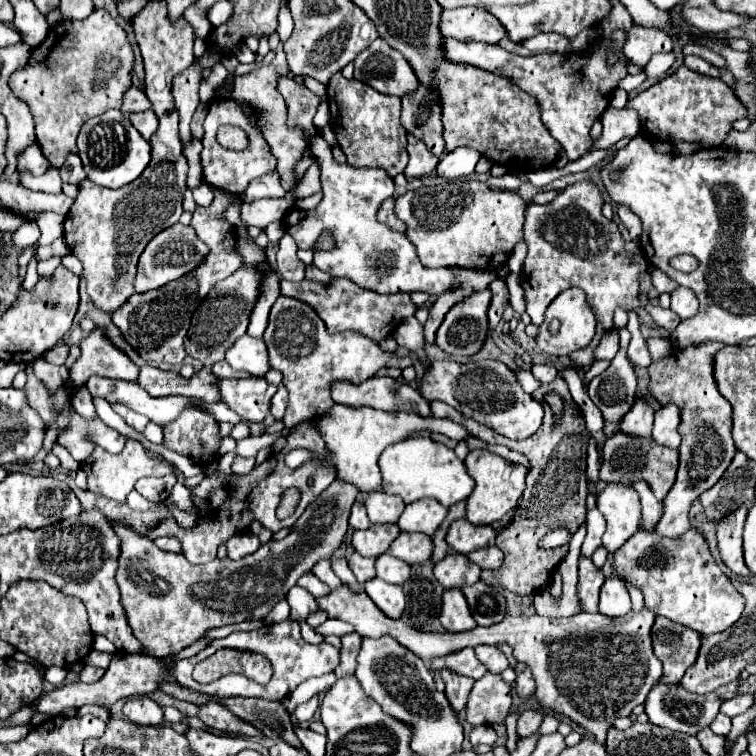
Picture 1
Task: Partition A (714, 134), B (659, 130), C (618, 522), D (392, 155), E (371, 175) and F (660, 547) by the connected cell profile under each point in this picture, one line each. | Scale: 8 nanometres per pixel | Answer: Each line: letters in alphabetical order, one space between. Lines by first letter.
A B
C
D
E
F

